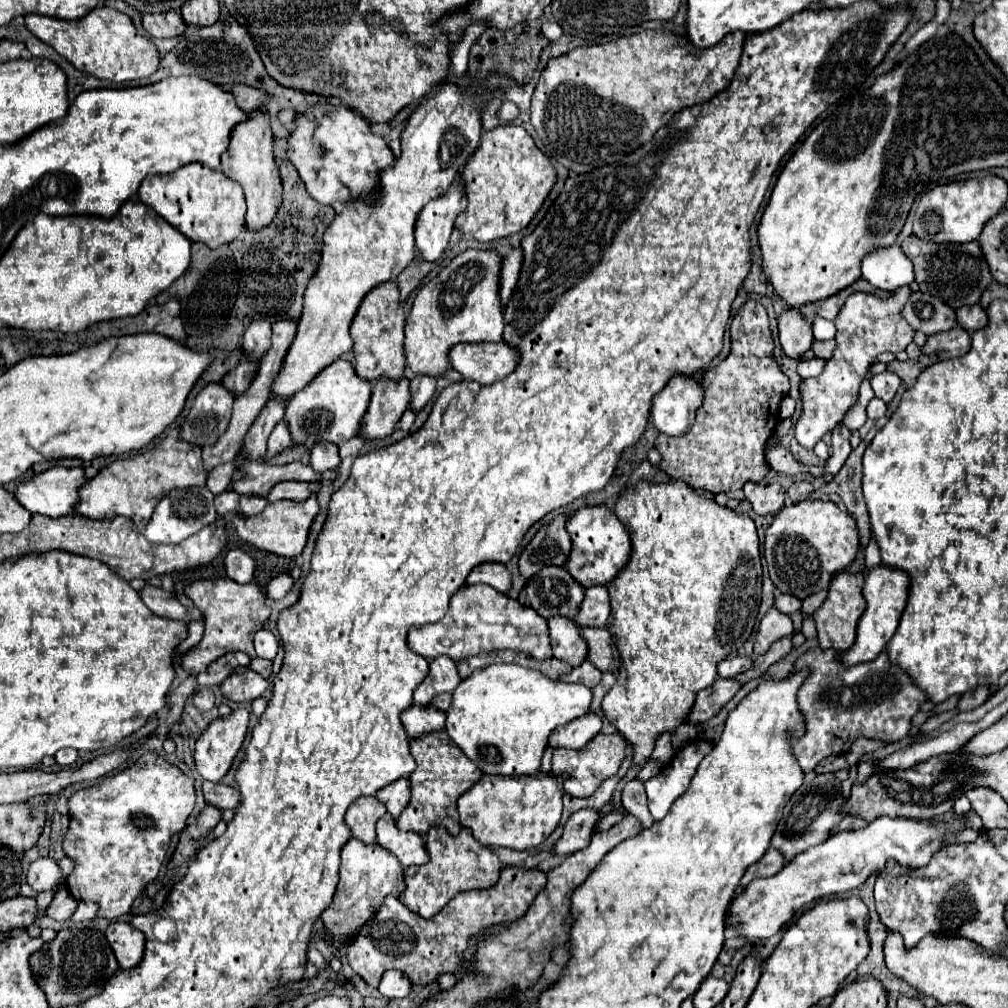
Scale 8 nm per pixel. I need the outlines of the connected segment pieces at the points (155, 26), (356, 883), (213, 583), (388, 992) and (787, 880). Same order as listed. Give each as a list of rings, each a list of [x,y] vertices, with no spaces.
[[[165,11],[163,15],[143,15],[143,29],[151,37],[175,37],[185,31],[185,21],[177,11]]]
[[[351,837],[345,843],[345,847],[341,849],[339,885],[337,885],[337,891],[335,891],[331,905],[321,915],[325,929],[331,935],[331,941],[335,947],[339,947],[347,939],[347,935],[351,935],[355,931],[355,927],[357,927],[355,923],[359,919],[363,919],[363,917],[367,919],[373,915],[373,911],[381,905],[385,895],[395,893],[397,879],[403,879],[403,867],[391,855],[391,851],[383,851],[377,843],[367,845],[355,837]]]
[[[201,579],[185,587],[185,595],[193,599],[193,603],[203,611],[205,615],[205,635],[201,643],[183,655],[183,669],[191,675],[203,673],[209,663],[219,659],[221,655],[229,651],[245,651],[251,657],[255,657],[253,649],[253,635],[255,631],[263,629],[269,615],[271,605],[265,595],[265,591],[257,583],[237,583],[233,579]]]
[[[385,971],[385,975],[383,975],[383,979],[381,979],[381,983],[379,983],[377,989],[387,999],[407,997],[409,995],[409,989],[411,989],[411,981],[401,971]]]
[[[957,813],[941,825],[931,825],[931,821],[881,815],[865,829],[839,831],[825,843],[799,853],[777,875],[767,879],[753,879],[741,893],[733,897],[727,923],[741,925],[745,921],[745,937],[749,939],[773,937],[795,915],[795,911],[803,909],[819,897],[841,895],[861,887],[871,875],[879,873],[889,859],[895,859],[899,865],[911,869],[927,865],[931,855],[945,847],[945,839],[949,835],[959,835],[967,827],[969,825],[963,815]]]

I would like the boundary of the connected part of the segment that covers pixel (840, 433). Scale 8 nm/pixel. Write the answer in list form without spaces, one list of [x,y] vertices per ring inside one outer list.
[[[839,423],[839,427],[835,427],[831,431],[831,447],[833,447],[833,453],[831,453],[831,457],[829,457],[829,461],[827,461],[825,467],[811,467],[809,469],[813,477],[821,477],[825,471],[829,471],[829,473],[835,475],[841,469],[841,465],[845,463],[845,459],[851,453],[849,435],[851,435],[851,431],[843,423]]]

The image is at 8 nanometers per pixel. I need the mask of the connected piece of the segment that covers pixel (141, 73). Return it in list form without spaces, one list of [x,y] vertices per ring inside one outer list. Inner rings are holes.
[[[95,7],[95,11],[77,21],[63,21],[33,13],[25,17],[25,25],[35,37],[51,45],[65,59],[69,59],[73,67],[77,67],[77,71],[91,73],[99,79],[117,83],[145,79],[159,67],[159,51],[153,41],[139,35],[131,19],[111,7]]]

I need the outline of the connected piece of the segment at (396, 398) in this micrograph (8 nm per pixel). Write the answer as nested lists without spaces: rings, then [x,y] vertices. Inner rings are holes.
[[[377,379],[373,381],[373,395],[361,425],[363,439],[383,439],[393,433],[401,415],[409,407],[409,379]]]

